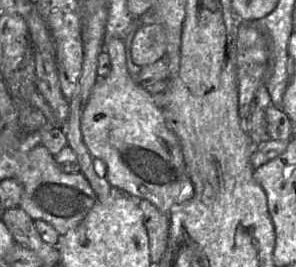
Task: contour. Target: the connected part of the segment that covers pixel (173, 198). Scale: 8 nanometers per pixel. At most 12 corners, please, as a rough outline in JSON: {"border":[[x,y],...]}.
{"border":[[105,44],[80,117],[111,186],[170,217],[189,183],[182,147]]}

